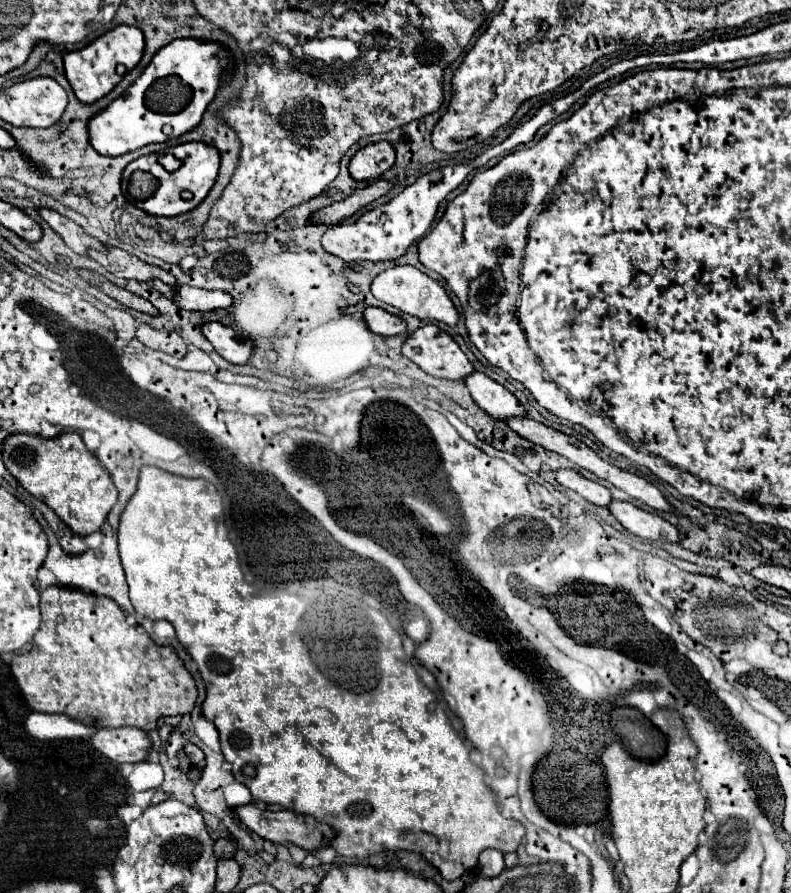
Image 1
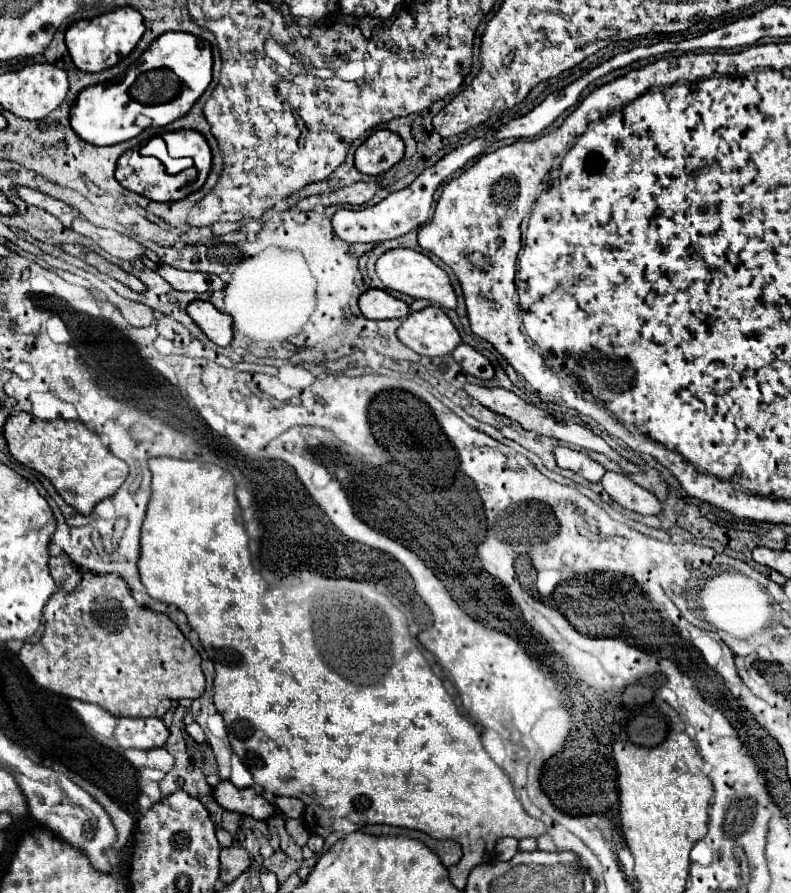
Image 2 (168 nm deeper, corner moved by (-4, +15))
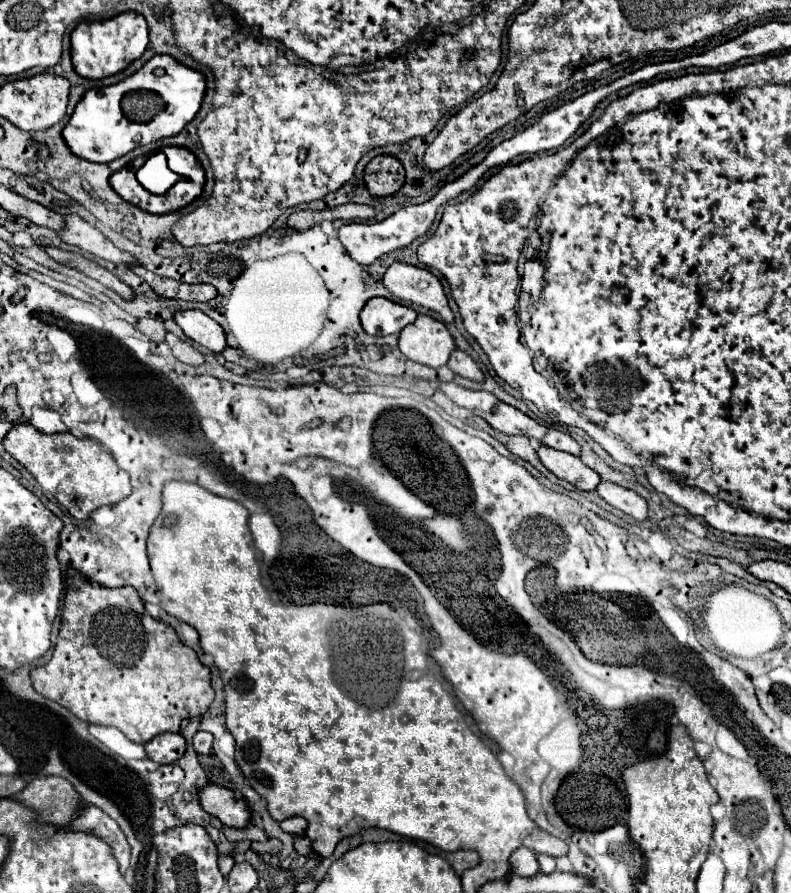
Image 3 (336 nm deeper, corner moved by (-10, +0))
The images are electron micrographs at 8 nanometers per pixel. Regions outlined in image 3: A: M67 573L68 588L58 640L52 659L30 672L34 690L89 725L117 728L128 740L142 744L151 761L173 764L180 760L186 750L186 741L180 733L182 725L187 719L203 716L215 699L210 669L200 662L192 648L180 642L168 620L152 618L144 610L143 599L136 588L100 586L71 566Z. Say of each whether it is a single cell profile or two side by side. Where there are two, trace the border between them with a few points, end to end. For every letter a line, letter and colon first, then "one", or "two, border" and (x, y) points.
A: two, border (179, 732), (164, 731), (155, 735), (143, 745)

